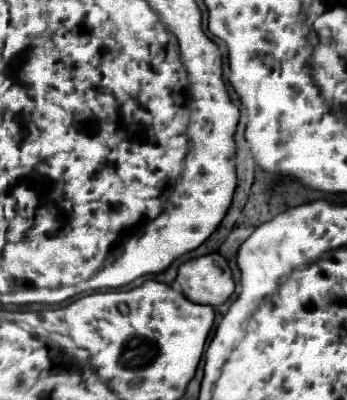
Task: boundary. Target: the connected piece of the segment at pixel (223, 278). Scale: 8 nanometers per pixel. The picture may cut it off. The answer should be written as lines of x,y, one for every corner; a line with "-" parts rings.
218,252
184,262
178,268
176,280
188,300
210,306
224,304
236,288
232,280
232,270
226,258

